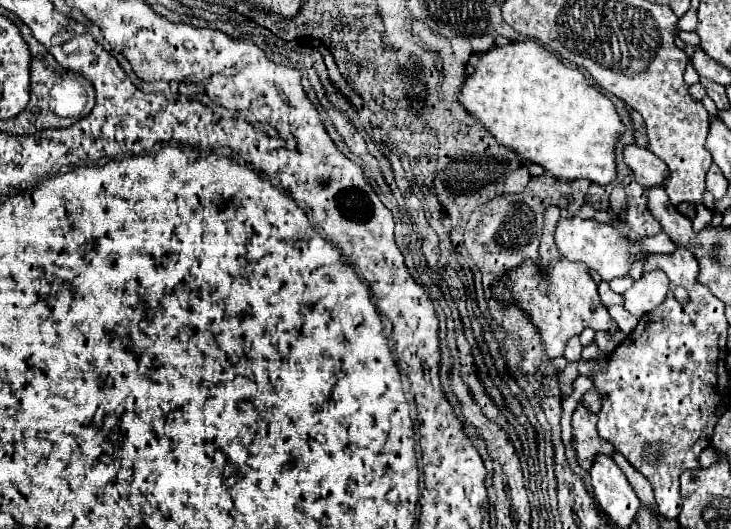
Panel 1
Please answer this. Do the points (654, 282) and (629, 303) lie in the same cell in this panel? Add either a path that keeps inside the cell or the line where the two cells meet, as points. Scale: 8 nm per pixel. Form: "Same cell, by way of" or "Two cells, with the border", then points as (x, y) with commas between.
Same cell, by way of (643, 296)

